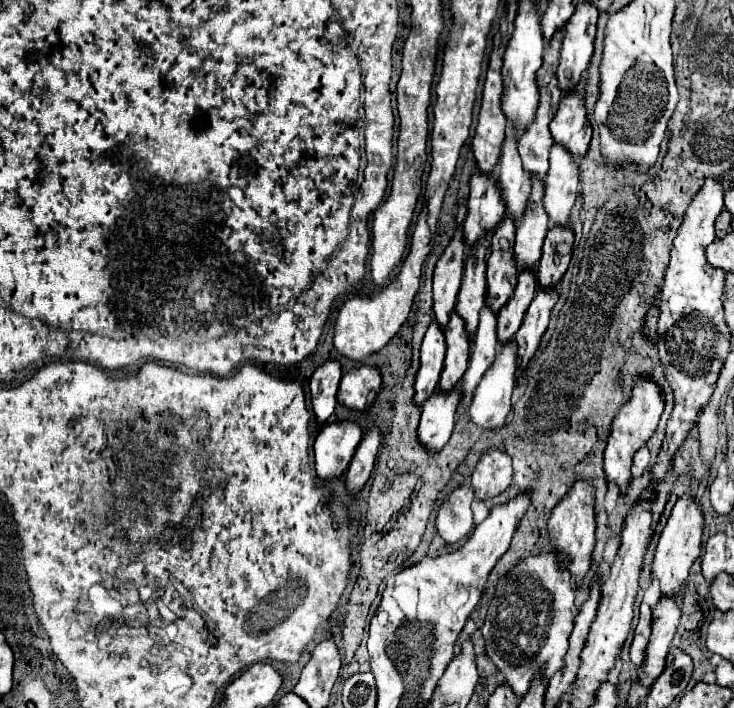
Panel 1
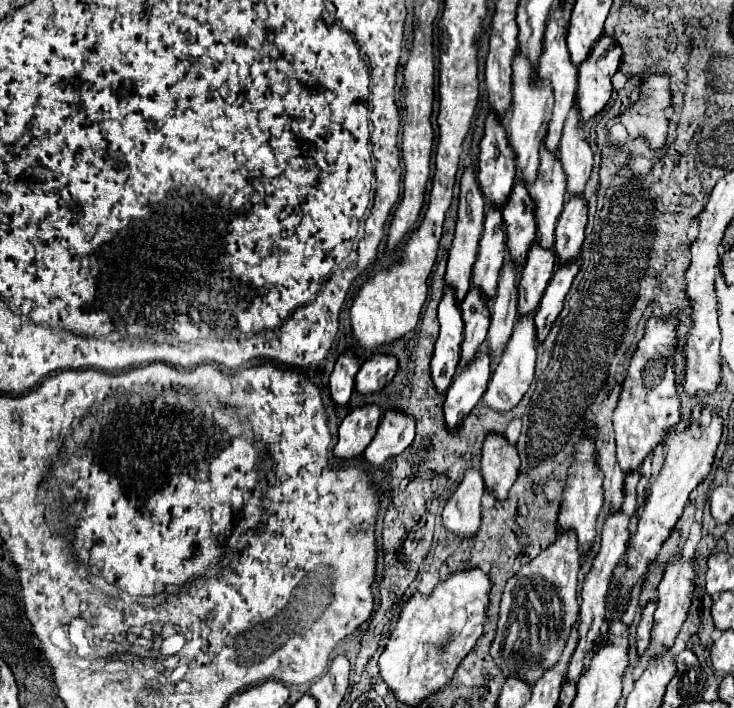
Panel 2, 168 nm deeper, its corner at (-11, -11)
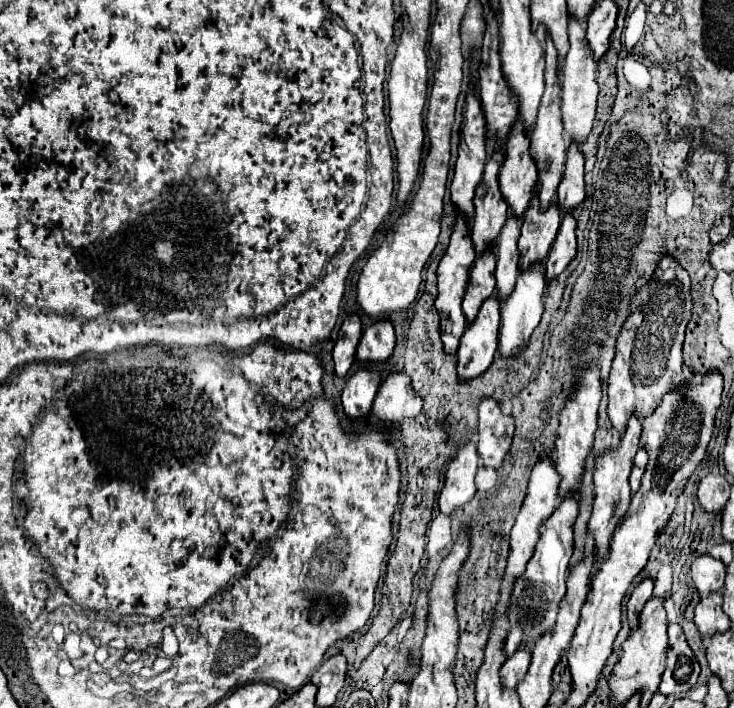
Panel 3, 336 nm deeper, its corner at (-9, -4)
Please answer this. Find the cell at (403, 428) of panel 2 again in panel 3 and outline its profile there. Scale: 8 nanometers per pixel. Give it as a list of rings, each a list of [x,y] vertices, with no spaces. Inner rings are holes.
[[[392,371],[380,385],[372,411],[384,421],[400,421],[404,417],[416,417],[422,409],[422,399],[412,389],[410,377],[406,373]]]

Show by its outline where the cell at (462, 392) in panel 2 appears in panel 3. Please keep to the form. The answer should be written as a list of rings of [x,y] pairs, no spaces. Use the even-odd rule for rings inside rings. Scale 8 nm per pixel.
[[[490,295],[478,317],[466,327],[460,347],[458,347],[458,377],[470,379],[482,375],[494,359],[498,347],[498,327],[500,327],[500,299]]]

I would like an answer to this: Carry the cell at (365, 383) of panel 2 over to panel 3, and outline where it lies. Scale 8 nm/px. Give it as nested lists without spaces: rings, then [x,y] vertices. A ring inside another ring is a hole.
[[[382,319],[372,325],[368,325],[362,333],[362,339],[358,343],[356,357],[360,361],[384,361],[392,355],[396,337],[394,337],[394,327],[390,321]]]

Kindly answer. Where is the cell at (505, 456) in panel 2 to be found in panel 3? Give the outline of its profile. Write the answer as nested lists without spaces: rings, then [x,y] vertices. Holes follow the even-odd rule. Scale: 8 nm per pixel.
[[[486,397],[478,405],[478,417],[478,453],[484,465],[498,469],[512,445],[514,419],[504,415],[498,407],[498,401],[492,397]]]

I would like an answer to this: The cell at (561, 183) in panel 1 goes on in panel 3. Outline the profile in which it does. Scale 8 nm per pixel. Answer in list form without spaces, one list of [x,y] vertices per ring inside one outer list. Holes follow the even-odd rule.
[[[568,17],[568,39],[570,49],[560,67],[560,81],[562,81],[562,121],[564,133],[570,141],[578,141],[582,145],[590,135],[592,121],[596,115],[596,97],[598,97],[598,83],[596,83],[596,61],[592,49],[586,41],[586,19]]]

